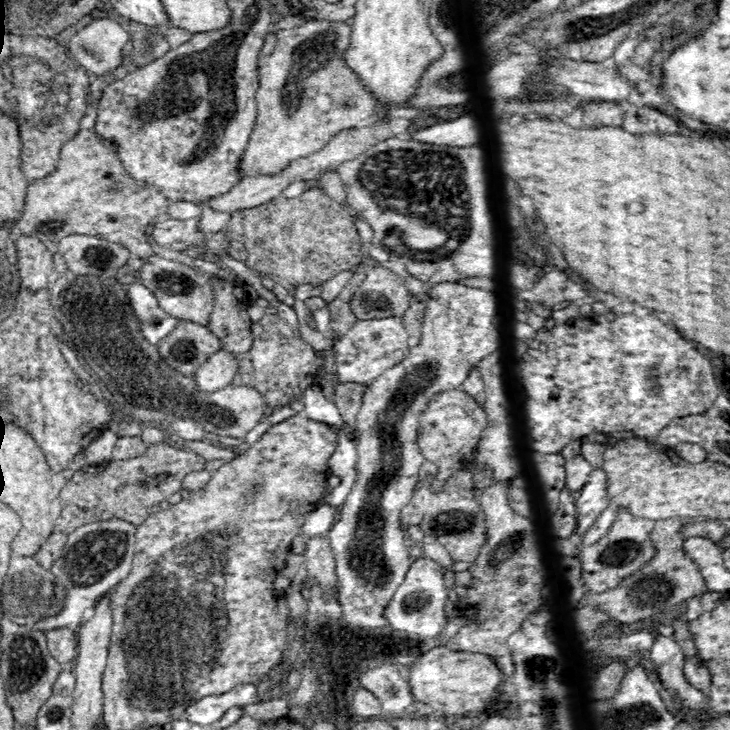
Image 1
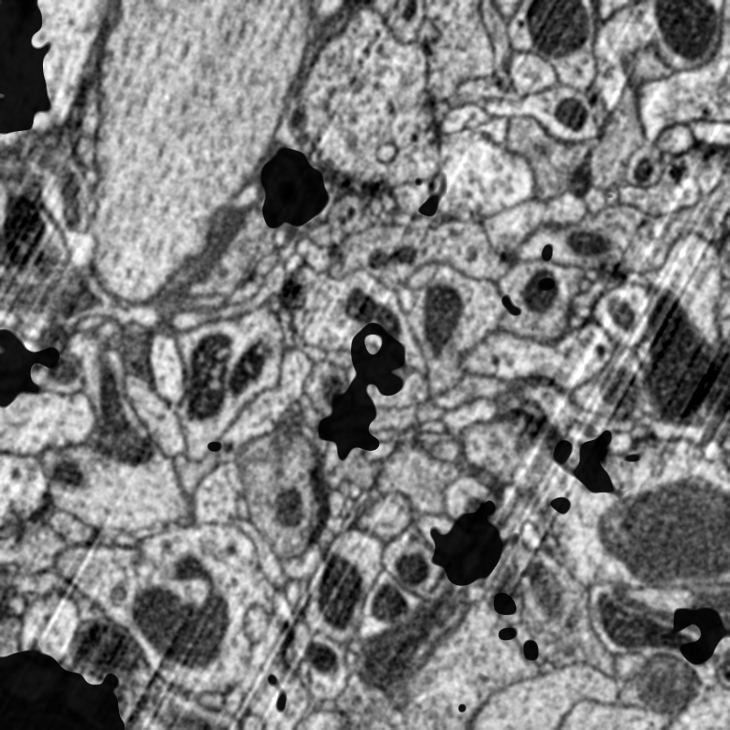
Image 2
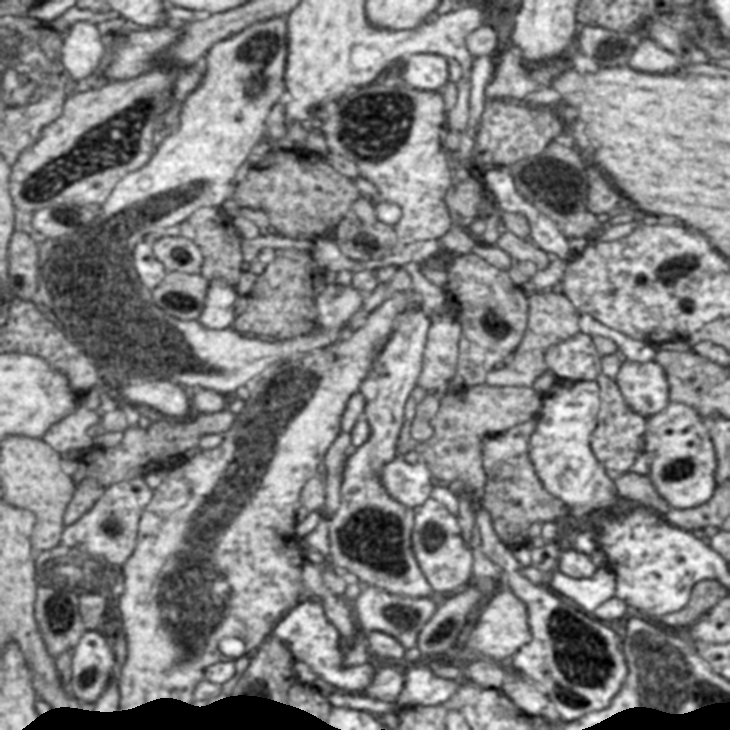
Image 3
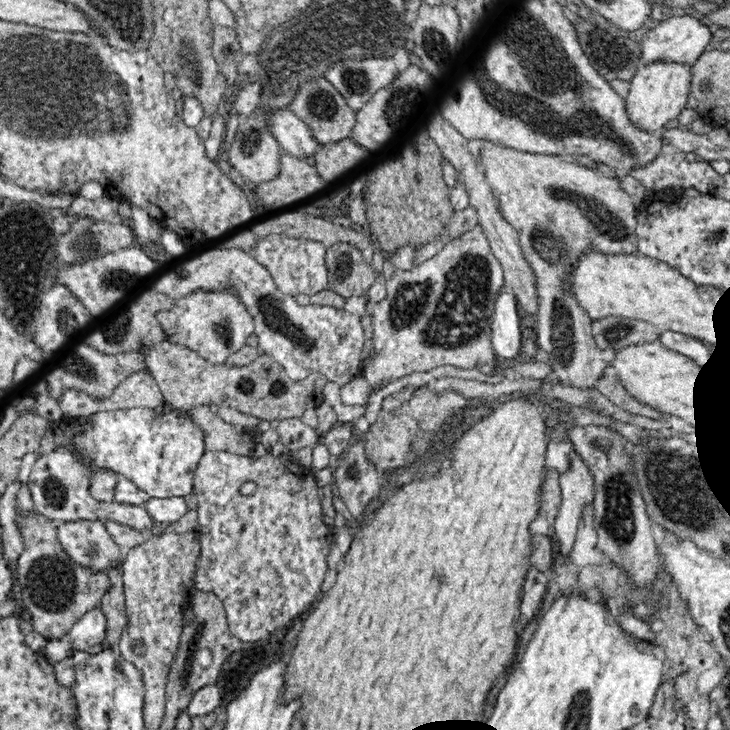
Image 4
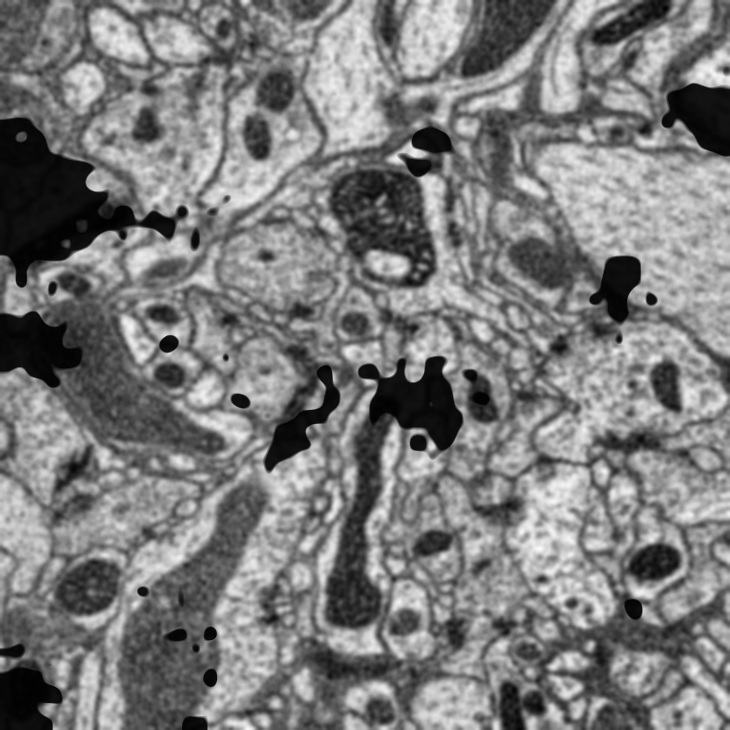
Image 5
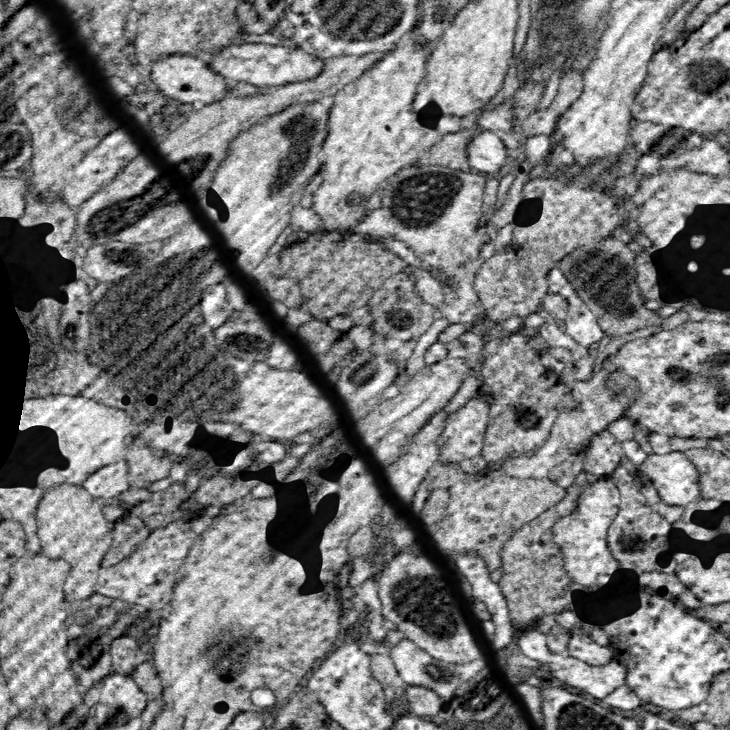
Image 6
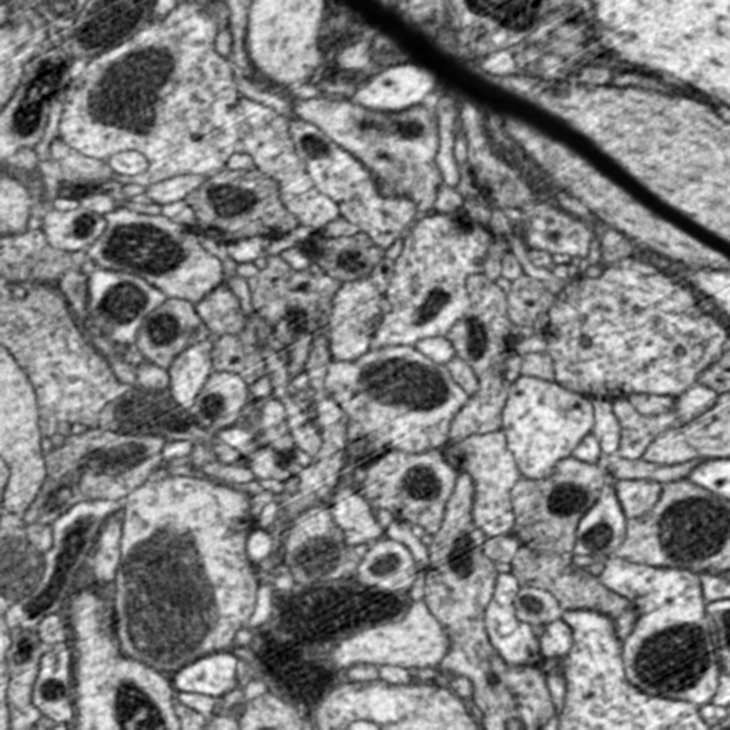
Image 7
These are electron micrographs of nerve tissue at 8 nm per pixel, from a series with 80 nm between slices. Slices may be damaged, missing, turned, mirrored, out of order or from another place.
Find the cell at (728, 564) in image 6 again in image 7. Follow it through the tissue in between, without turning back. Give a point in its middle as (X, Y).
(637, 498)

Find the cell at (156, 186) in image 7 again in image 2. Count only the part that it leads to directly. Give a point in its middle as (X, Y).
(271, 565)

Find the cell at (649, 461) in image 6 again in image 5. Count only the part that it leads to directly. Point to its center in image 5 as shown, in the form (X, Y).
(623, 504)

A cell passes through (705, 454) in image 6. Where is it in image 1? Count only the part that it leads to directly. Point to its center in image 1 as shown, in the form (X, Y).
(646, 477)

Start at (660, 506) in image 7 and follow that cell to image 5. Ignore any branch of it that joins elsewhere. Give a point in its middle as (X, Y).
(707, 580)

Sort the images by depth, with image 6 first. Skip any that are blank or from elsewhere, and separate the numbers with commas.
6, 3, 5, 1, 4, 2, 7

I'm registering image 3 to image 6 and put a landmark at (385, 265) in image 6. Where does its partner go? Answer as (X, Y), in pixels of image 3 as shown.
(350, 186)

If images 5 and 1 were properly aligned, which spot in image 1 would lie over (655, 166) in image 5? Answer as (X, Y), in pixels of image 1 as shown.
(650, 157)

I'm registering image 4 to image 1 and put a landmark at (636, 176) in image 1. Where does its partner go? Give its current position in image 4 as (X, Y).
(471, 580)

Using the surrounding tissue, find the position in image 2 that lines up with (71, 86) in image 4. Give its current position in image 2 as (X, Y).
(655, 536)

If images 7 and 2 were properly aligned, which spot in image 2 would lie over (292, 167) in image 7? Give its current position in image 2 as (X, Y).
(250, 465)

